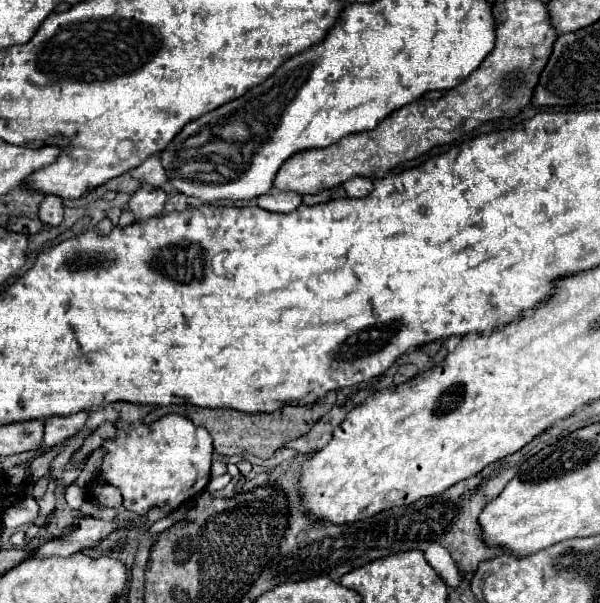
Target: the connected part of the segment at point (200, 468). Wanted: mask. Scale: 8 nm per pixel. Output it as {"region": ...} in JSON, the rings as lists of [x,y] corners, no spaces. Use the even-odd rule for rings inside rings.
{"region":[[[166,414],[152,424],[124,426],[116,422],[116,426],[116,440],[104,444],[108,454],[100,478],[120,488],[126,510],[146,514],[150,508],[158,506],[170,514],[208,486],[214,446],[206,428],[192,424],[192,420],[180,414]]]}

